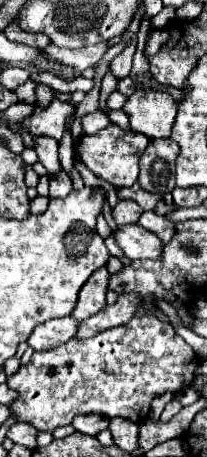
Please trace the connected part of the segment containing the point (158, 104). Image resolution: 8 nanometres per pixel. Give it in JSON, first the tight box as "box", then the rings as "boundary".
{"box":[122,90,176,138],"boundary":[[[136,90],[122,110],[130,116],[134,132],[142,132],[148,138],[168,138],[174,118],[176,102],[166,92]]]}

